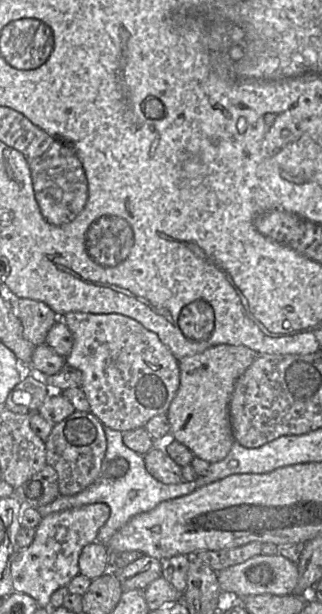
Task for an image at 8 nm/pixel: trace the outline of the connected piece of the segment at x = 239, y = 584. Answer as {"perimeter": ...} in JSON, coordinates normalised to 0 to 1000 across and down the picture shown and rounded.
{"perimeter":[[[873,902],[789,906],[767,914],[714,922],[677,932],[677,948],[689,964],[727,966],[739,972],[845,967],[885,971],[910,967],[925,948],[925,920]]]}

